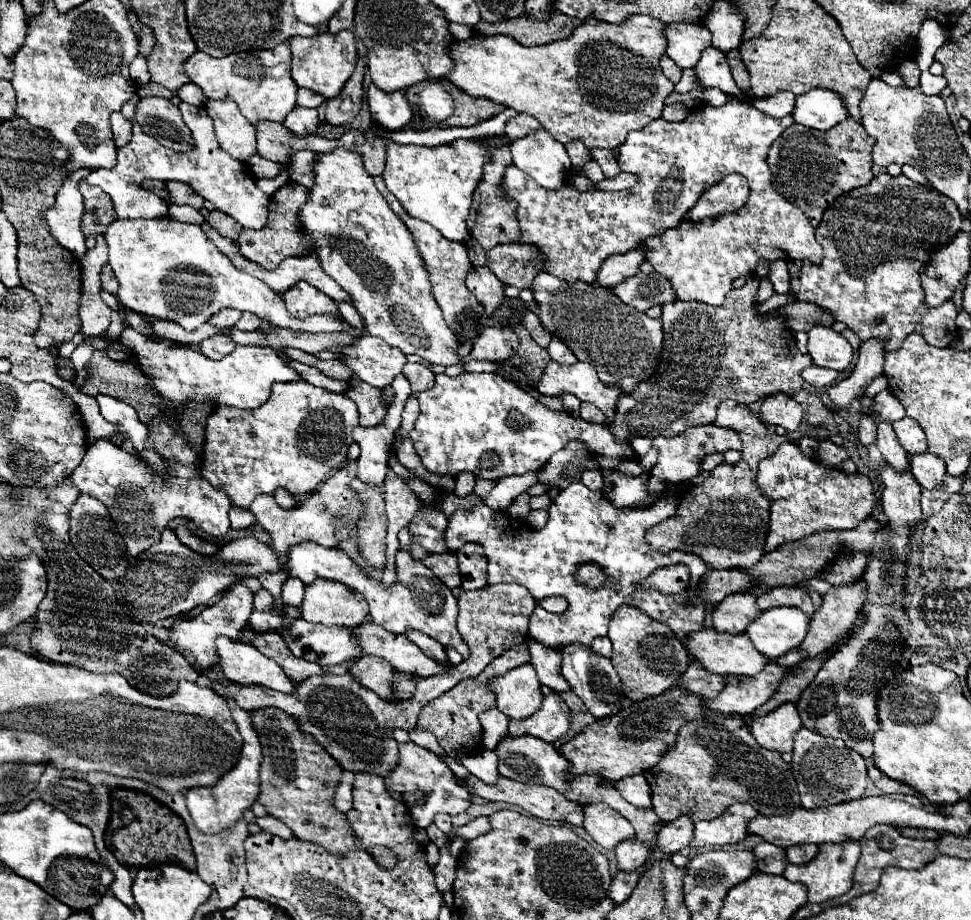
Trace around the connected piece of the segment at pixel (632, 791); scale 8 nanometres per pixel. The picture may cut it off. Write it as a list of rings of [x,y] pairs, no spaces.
[[[643,775],[627,777],[623,781],[615,783],[615,789],[637,809],[649,809],[651,807],[651,795],[649,795],[649,785],[645,783]]]

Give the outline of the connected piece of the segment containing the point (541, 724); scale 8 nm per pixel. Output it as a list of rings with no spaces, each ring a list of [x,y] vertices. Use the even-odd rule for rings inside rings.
[[[551,693],[543,699],[543,707],[535,715],[523,721],[511,721],[511,735],[533,735],[543,739],[545,743],[555,743],[567,733],[569,727],[569,708],[557,693]]]

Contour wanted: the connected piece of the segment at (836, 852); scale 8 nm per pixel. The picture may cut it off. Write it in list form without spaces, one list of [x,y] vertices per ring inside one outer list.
[[[845,841],[845,843],[823,843],[819,845],[817,855],[813,861],[805,865],[787,865],[783,871],[783,877],[795,883],[803,883],[807,887],[807,899],[809,903],[823,903],[829,897],[839,897],[847,893],[853,885],[853,871],[859,861],[861,847],[857,841]]]

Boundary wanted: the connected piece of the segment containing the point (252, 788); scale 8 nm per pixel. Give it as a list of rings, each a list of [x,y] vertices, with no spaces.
[[[227,697],[227,705],[233,713],[233,719],[239,727],[239,733],[243,735],[241,757],[239,757],[237,765],[231,771],[227,771],[225,775],[221,775],[215,785],[211,785],[211,787],[193,787],[185,793],[187,795],[187,807],[189,807],[189,813],[195,821],[195,827],[203,833],[221,833],[223,829],[229,829],[231,825],[235,825],[235,821],[239,821],[243,817],[243,811],[249,809],[259,797],[261,745],[259,745],[259,739],[257,739],[257,731],[253,729],[253,723],[251,723],[251,713],[239,709],[237,703],[231,697]]]

